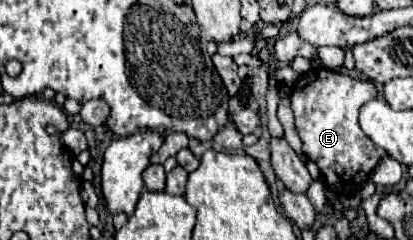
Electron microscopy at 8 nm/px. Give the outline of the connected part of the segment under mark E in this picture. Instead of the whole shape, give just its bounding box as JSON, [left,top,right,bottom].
[290,68,386,196]

